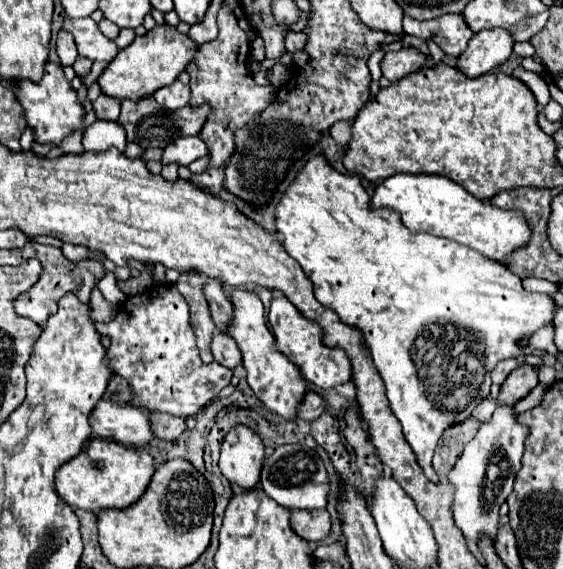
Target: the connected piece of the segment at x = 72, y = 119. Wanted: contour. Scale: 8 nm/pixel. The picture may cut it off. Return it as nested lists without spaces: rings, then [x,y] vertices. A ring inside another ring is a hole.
[[[48,61],[44,69],[44,77],[40,83],[32,83],[28,79],[20,81],[20,89],[16,91],[16,97],[20,105],[24,107],[26,121],[36,131],[38,143],[52,143],[60,145],[66,137],[70,137],[74,131],[82,129],[84,123],[84,105],[78,101],[78,93],[72,89],[68,79],[64,77],[64,71],[58,63]]]

